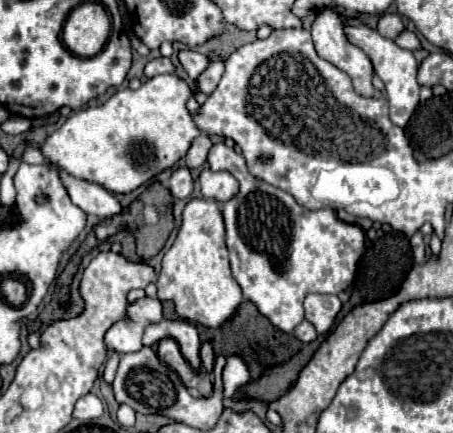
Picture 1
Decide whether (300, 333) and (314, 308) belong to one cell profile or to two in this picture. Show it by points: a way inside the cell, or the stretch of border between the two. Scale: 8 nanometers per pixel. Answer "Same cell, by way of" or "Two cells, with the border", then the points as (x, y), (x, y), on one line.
Two cells, with the border (304, 320), (313, 323), (315, 329), (318, 331), (318, 334)

